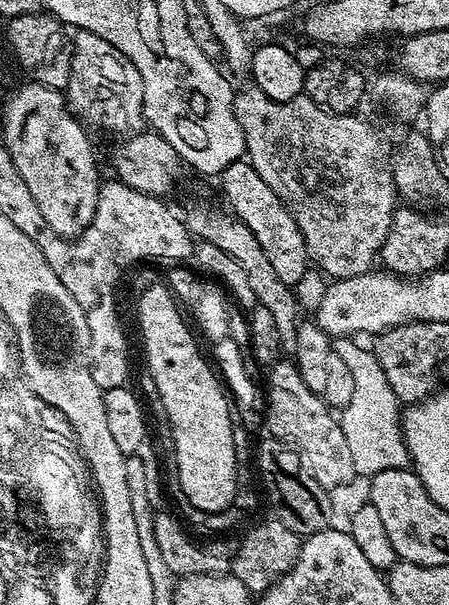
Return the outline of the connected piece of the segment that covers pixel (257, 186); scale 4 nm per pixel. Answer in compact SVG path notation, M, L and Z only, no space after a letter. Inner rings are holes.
M248 160L231 164L219 175L219 182L225 189L225 198L229 201L228 209L237 215L240 222L247 224L251 232L255 232L255 240L259 240L263 252L267 252L267 260L271 260L271 268L275 268L279 280L283 280L283 284L296 287L297 281L304 276L305 269L310 269L311 263L309 253L305 251L303 232L299 232L299 224L295 224L291 212L287 212L279 196L275 196L275 192L267 188L263 176L255 172Z

